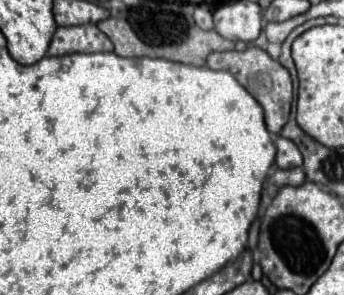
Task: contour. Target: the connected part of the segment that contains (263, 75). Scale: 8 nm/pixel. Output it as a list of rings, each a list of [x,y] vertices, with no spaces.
[[[252,46],[246,48],[244,52],[212,52],[208,56],[208,68],[212,70],[228,70],[236,76],[236,80],[258,100],[258,104],[264,108],[264,118],[266,118],[266,128],[272,134],[278,134],[282,126],[288,122],[290,114],[290,104],[292,104],[292,80],[290,74],[280,62],[272,60],[264,50]]]

